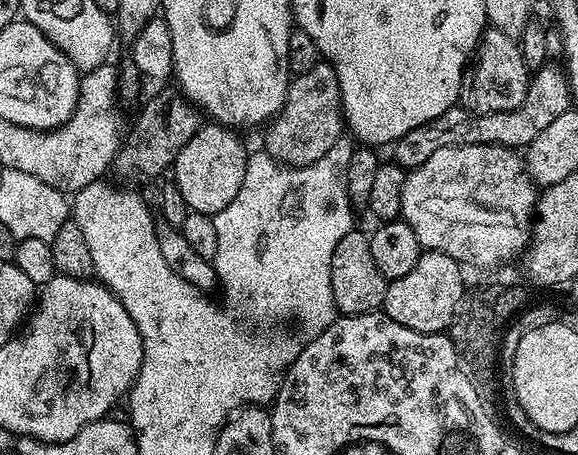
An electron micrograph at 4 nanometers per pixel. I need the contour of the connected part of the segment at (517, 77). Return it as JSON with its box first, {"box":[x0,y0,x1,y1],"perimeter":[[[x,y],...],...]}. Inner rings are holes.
{"box":[464,27,531,114],"perimeter":[[[487,27],[478,39],[478,47],[472,56],[472,67],[464,76],[465,103],[469,111],[475,114],[512,111],[524,102],[531,77],[522,57],[519,41],[504,34],[499,28]]]}

